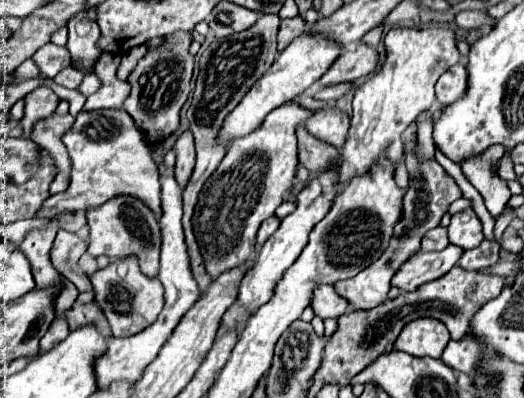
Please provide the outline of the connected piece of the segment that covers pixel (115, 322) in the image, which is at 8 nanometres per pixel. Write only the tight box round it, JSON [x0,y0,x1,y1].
[90,259,162,337]

